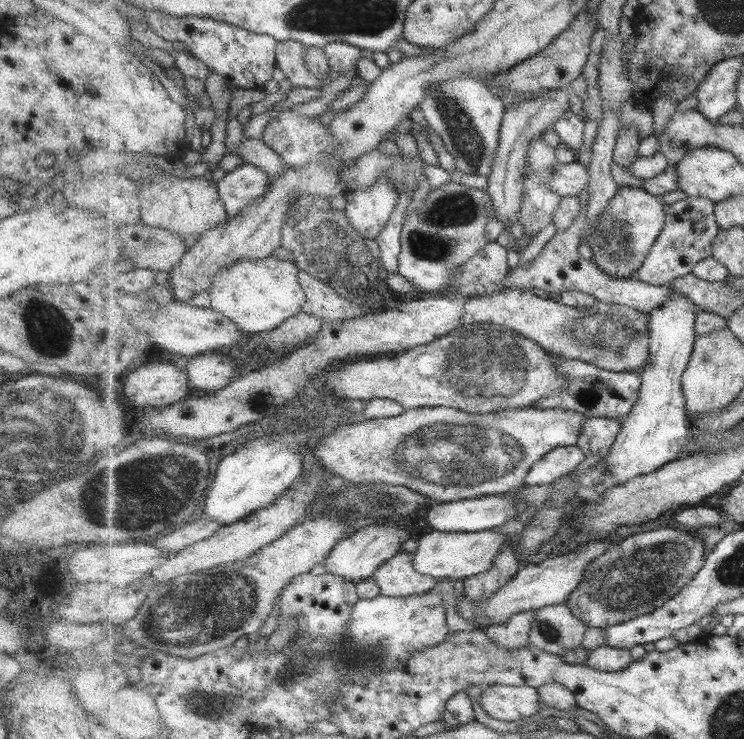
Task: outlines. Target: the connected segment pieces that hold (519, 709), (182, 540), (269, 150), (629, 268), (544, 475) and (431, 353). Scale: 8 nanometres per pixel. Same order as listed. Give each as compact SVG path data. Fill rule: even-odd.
M491 685L480 694L480 706L486 713L505 722L529 718L539 712L537 687Z
M199 516L193 520L192 523L183 528L183 530L177 530L173 534L169 534L167 538L154 542L157 548L162 551L167 550L170 554L182 551L184 548L198 543L199 541L207 540L215 536L215 534L221 529L221 522L213 520L207 516Z
M255 138L245 139L236 152L243 160L243 163L257 165L266 170L266 173L269 173L269 186L271 186L271 181L275 177L279 177L281 173L285 172L285 169L289 168L283 162L281 155L277 154L273 147L267 146L263 138L261 140Z
M621 187L619 192L609 201L609 204L600 214L594 229L584 236L584 243L592 251L592 261L613 278L634 278L636 271L644 265L650 250L656 244L657 237L660 236L661 231L664 229L667 211L668 207L666 207L661 197L641 188Z
M567 446L554 449L529 471L525 484L530 486L548 486L563 479L575 470L587 456L579 446Z
M473 322L452 329L449 334L431 344L404 351L393 359L384 357L346 364L337 371L329 372L325 387L342 399L365 402L372 398L394 400L405 411L445 406L472 414L491 414L501 410L530 408L541 399L562 395L563 389L567 387L567 378L558 369L554 355L533 339L495 323Z

